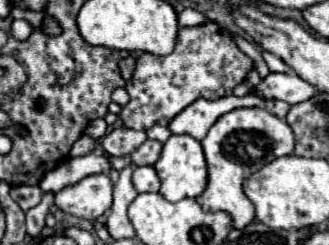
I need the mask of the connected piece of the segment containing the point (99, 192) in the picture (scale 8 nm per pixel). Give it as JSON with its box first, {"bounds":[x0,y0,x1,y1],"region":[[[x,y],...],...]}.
{"bounds":[54,174,112,222],"region":[[[92,174],[56,192],[54,204],[78,218],[94,222],[112,206],[112,182],[106,174]]]}

